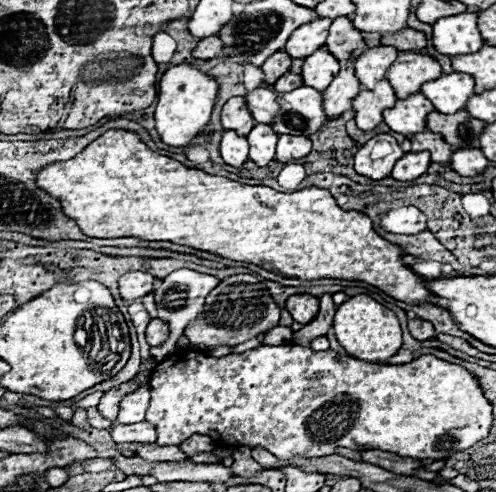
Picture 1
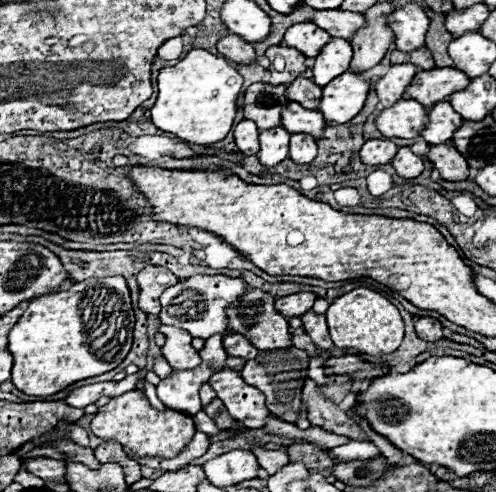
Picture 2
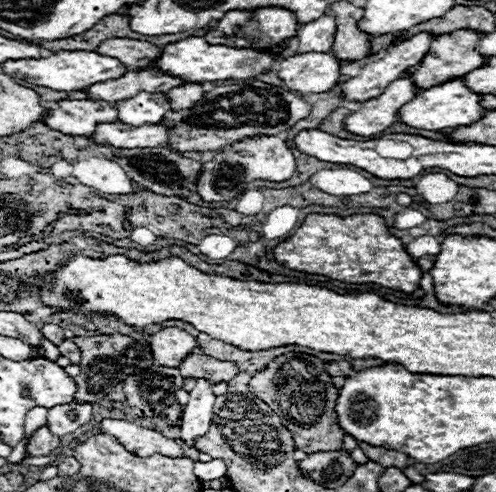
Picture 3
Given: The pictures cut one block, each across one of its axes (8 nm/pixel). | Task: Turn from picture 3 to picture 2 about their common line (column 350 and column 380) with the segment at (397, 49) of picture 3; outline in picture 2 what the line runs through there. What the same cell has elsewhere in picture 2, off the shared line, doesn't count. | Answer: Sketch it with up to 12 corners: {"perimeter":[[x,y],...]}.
{"perimeter":[[392,64],[376,82],[384,106],[400,100],[418,68]]}

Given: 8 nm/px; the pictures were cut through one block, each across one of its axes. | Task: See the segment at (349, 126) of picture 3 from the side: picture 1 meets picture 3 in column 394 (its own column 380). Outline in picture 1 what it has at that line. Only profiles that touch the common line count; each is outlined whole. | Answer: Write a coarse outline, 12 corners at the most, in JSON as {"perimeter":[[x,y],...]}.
{"perimeter":[[384,80],[376,90],[360,90],[354,102],[354,120],[360,130],[382,122],[382,110],[396,102]]}

